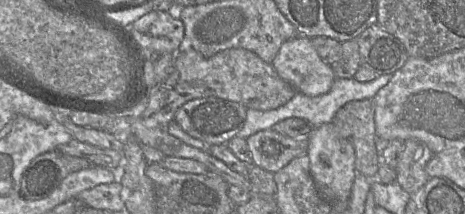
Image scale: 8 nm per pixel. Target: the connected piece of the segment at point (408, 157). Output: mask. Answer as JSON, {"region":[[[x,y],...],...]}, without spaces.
{"region":[[[415,139],[404,141],[404,149],[396,167],[396,180],[409,194],[423,186],[429,179],[426,164],[433,157],[428,146]]]}

